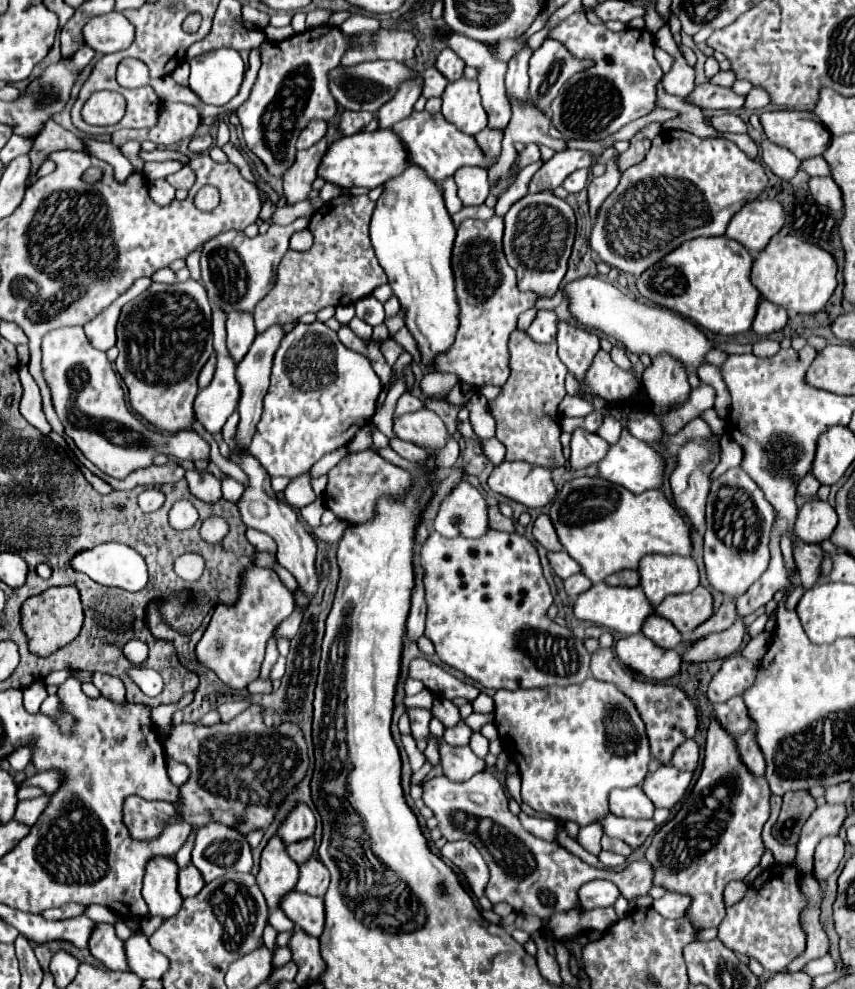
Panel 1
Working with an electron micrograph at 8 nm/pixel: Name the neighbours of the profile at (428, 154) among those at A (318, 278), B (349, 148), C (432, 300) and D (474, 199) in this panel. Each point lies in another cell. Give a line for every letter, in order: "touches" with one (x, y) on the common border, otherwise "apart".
A: apart
B: touches (403, 144)
C: touches (424, 173)
D: touches (470, 165)

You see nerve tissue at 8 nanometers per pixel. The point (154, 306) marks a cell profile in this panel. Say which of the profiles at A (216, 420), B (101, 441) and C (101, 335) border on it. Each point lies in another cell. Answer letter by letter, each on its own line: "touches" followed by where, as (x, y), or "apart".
A: touches (210, 329)
B: touches (137, 413)
C: touches (122, 308)

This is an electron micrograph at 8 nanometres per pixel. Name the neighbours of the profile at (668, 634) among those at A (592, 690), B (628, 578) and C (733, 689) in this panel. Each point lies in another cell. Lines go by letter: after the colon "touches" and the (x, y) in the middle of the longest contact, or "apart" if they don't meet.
A: apart
B: apart
C: apart

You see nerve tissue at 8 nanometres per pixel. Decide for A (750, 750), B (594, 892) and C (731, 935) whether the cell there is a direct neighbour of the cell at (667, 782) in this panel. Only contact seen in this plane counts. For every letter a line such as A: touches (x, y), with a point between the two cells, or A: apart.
A: apart
B: apart
C: apart

